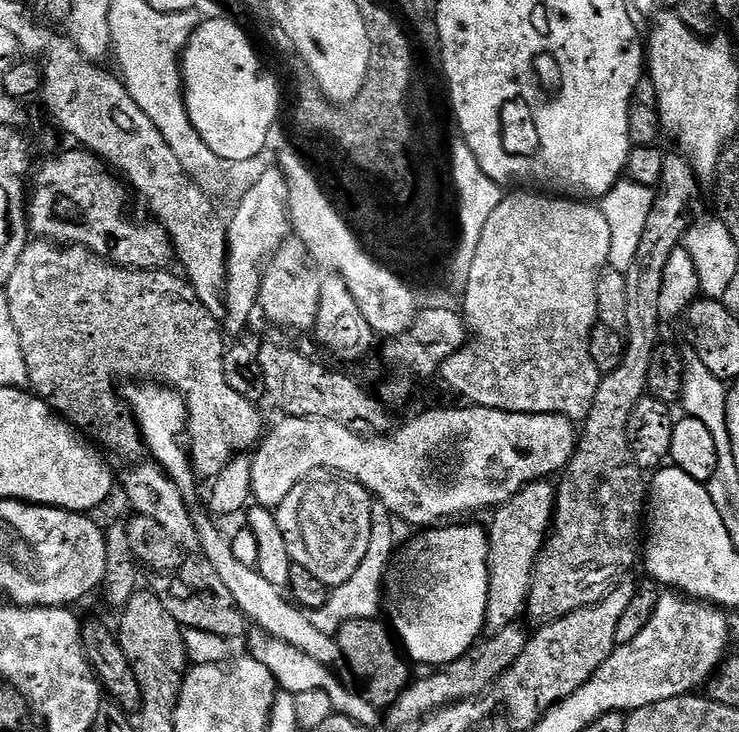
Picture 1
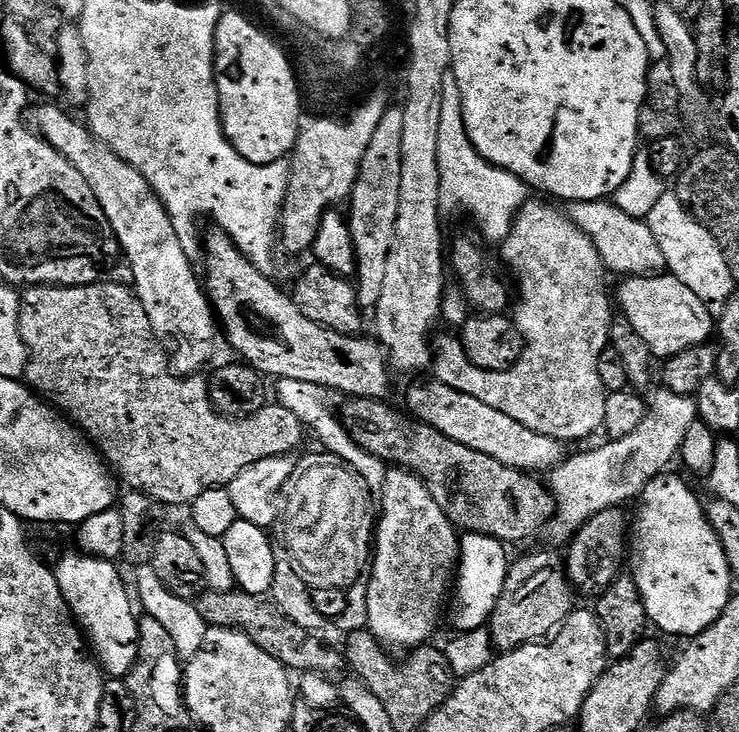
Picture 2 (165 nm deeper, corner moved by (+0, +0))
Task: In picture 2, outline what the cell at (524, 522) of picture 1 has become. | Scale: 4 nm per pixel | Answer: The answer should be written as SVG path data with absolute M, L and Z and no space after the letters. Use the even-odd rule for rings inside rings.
M660 386L651 393L646 404L646 412L642 418L642 426L634 430L634 434L626 434L621 440L608 440L589 452L580 452L577 456L569 455L557 468L547 473L546 484L556 500L556 515L548 521L546 533L554 543L563 545L571 541L580 531L581 526L591 517L607 508L620 508L624 503L635 501L640 492L656 476L663 476L669 471L668 463L680 455L687 430L698 421L697 401L691 396L674 394L668 388Z

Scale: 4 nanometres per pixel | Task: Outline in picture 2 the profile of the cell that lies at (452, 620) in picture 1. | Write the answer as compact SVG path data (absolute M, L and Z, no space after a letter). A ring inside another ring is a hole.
M465 532L460 536L460 562L454 580L457 633L473 632L476 628L484 628L491 621L492 611L496 608L508 577L510 555L507 551L509 549L504 541L495 540L486 534Z

